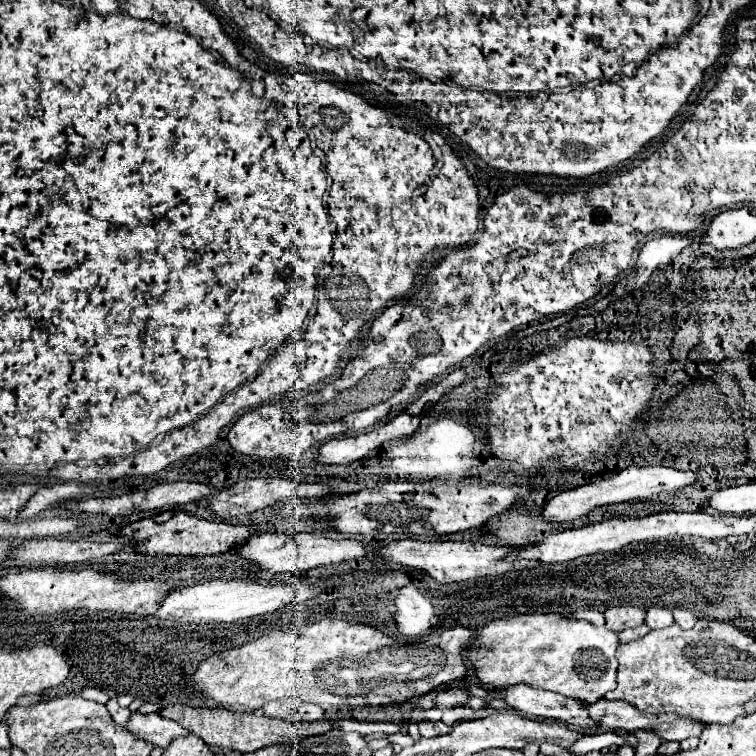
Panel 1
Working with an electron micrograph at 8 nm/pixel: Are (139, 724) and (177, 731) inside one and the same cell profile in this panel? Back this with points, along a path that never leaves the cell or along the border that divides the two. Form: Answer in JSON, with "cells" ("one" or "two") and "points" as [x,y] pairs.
{"cells":"one","points":[[158,725]]}

